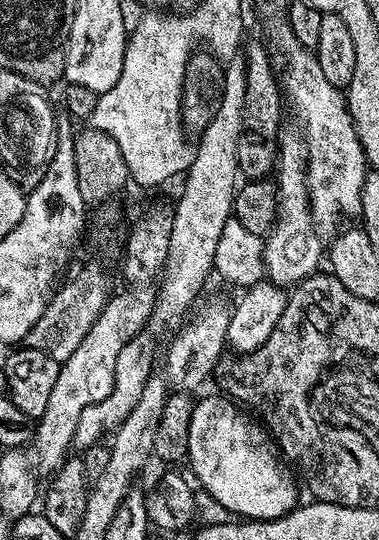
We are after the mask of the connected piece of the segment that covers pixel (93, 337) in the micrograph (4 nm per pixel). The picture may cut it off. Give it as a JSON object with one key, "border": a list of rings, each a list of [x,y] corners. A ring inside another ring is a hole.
{"border":[[[128,289],[125,295],[113,294],[102,309],[98,321],[94,321],[90,333],[86,333],[82,345],[78,345],[78,349],[74,349],[74,353],[70,353],[70,357],[66,357],[66,361],[60,364],[58,381],[54,381],[54,390],[50,393],[50,402],[46,405],[46,413],[42,413],[42,417],[36,423],[34,436],[36,455],[34,451],[34,459],[41,472],[57,472],[65,460],[69,458],[68,449],[73,448],[74,429],[78,429],[78,420],[81,419],[82,412],[89,405],[98,405],[98,401],[106,401],[106,397],[110,397],[110,393],[114,389],[114,364],[118,361],[118,353],[122,353],[122,349],[126,349],[126,345],[130,345],[130,341],[141,334],[140,330],[144,331],[149,326],[149,319],[156,302],[157,292],[152,289]]]}

